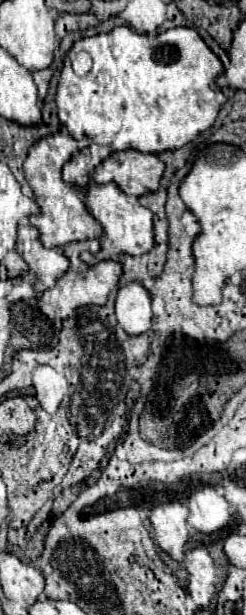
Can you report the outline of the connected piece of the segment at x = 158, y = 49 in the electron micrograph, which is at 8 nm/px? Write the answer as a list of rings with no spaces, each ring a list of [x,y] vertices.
[[[121,25],[109,33],[77,41],[71,47],[71,53],[73,51],[87,51],[93,57],[93,69],[87,75],[77,77],[69,59],[65,59],[55,95],[59,121],[67,127],[73,139],[89,137],[95,145],[107,147],[109,151],[135,149],[141,153],[161,153],[179,149],[193,141],[201,131],[207,131],[227,101],[221,89],[215,86],[217,75],[223,71],[223,63],[193,27],[173,27],[149,37]]]

